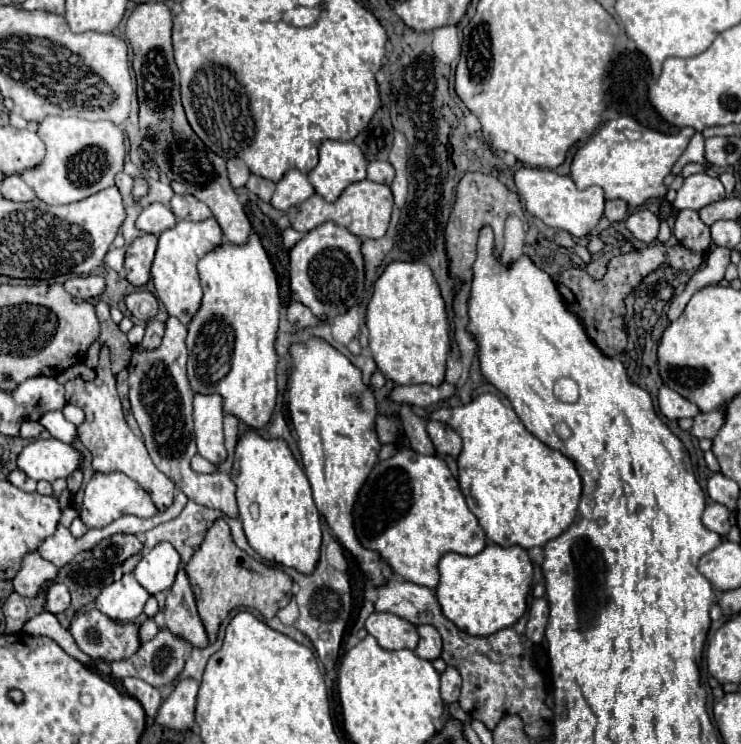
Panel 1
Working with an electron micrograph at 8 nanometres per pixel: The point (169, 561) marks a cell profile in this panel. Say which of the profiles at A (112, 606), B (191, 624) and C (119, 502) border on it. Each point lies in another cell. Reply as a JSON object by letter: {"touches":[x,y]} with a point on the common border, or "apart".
{"A":{"touches":[141,584]},"B":{"touches":[174,579]},"C":"apart"}

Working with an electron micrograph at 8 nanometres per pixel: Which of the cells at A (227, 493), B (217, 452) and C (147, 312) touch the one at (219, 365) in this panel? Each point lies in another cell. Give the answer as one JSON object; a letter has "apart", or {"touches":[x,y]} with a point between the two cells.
{"A":{"touches":[186,361]},"B":{"touches":[214,392]},"C":"apart"}

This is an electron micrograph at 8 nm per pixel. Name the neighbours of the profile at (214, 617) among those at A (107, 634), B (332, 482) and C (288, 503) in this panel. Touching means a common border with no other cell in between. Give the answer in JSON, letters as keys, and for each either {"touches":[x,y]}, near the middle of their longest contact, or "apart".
{"A":"apart","B":"apart","C":{"touches":[274,564]}}

